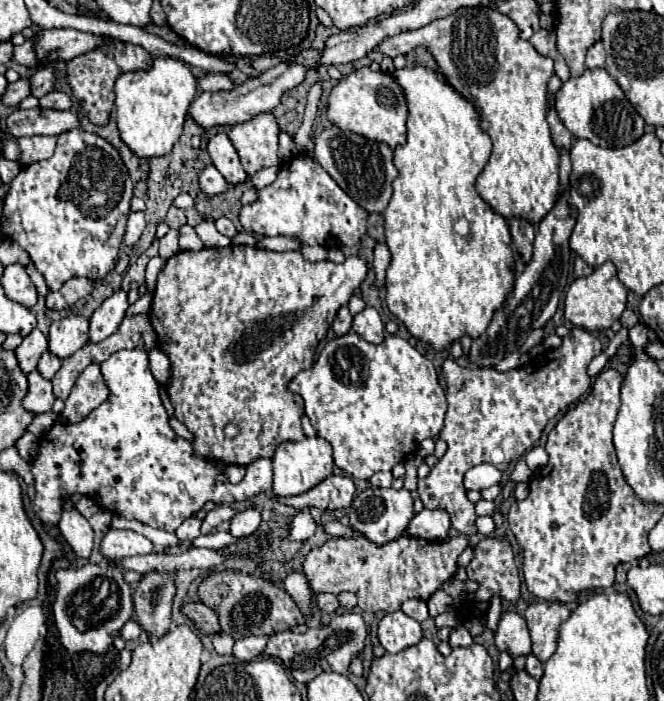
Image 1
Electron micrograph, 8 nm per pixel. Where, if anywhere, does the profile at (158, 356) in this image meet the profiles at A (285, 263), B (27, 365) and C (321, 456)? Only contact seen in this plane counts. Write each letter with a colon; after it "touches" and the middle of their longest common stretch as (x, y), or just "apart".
A: touches (170, 364)
B: apart
C: apart

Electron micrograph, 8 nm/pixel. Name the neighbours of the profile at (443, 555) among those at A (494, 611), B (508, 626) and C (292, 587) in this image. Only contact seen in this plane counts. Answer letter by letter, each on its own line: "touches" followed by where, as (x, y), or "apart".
A: apart
B: apart
C: touches (309, 583)

